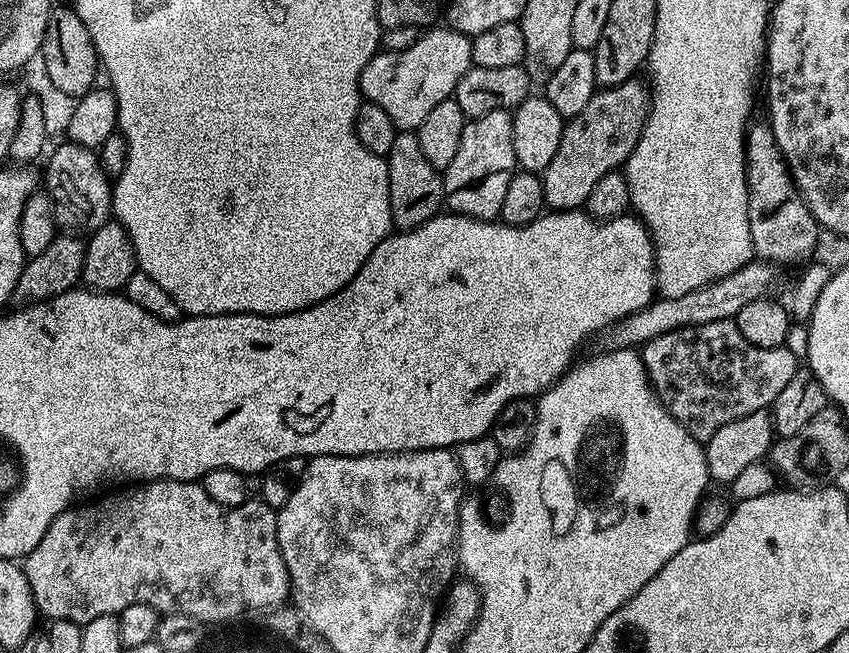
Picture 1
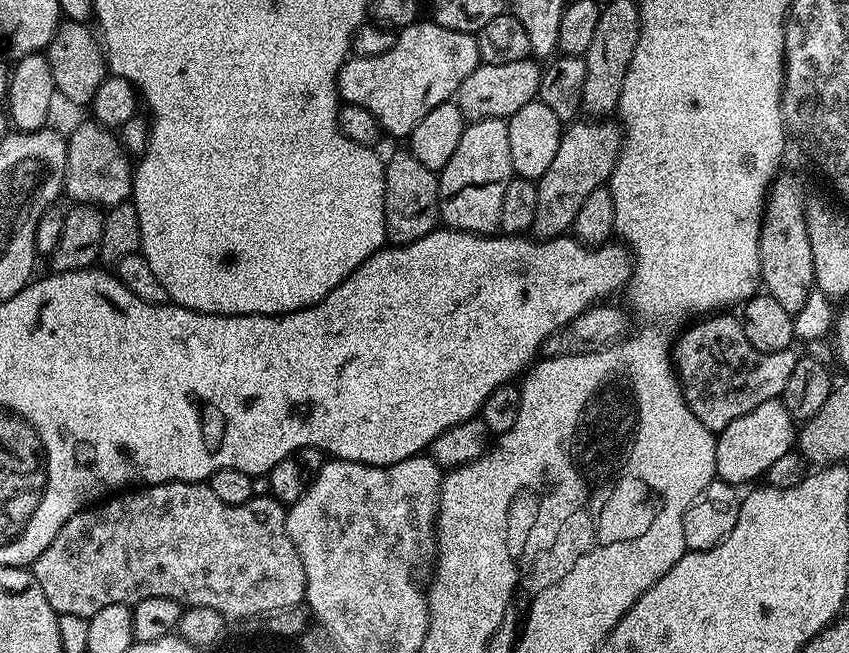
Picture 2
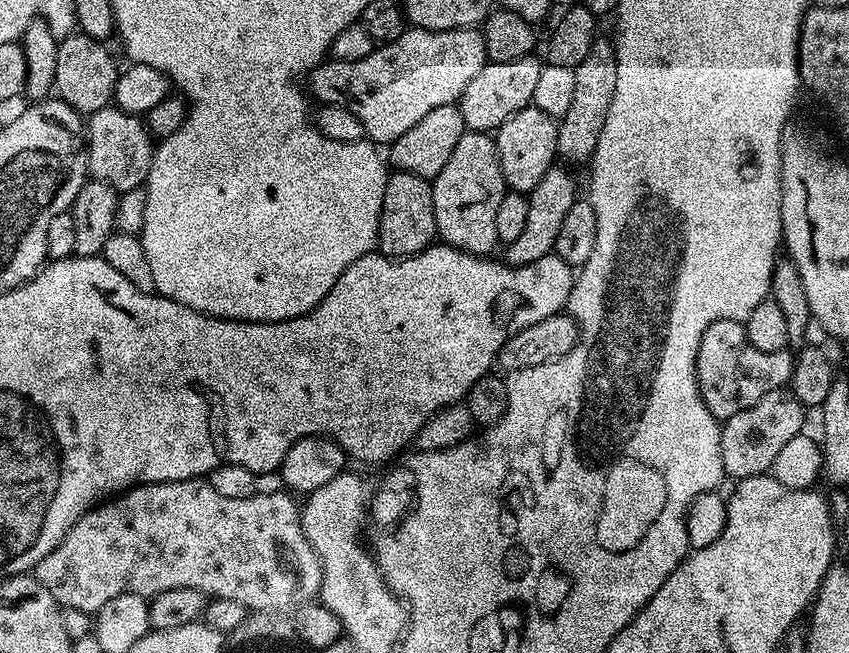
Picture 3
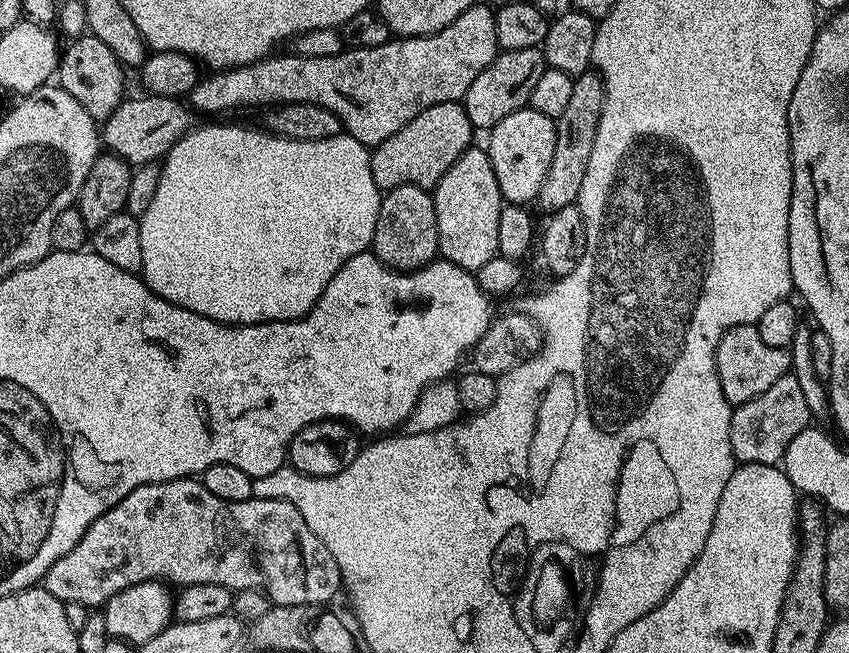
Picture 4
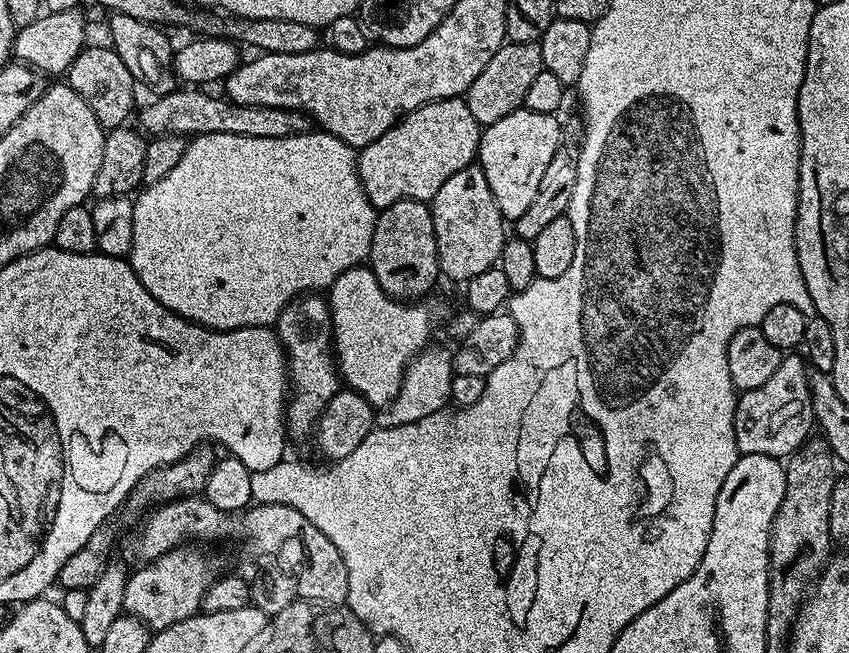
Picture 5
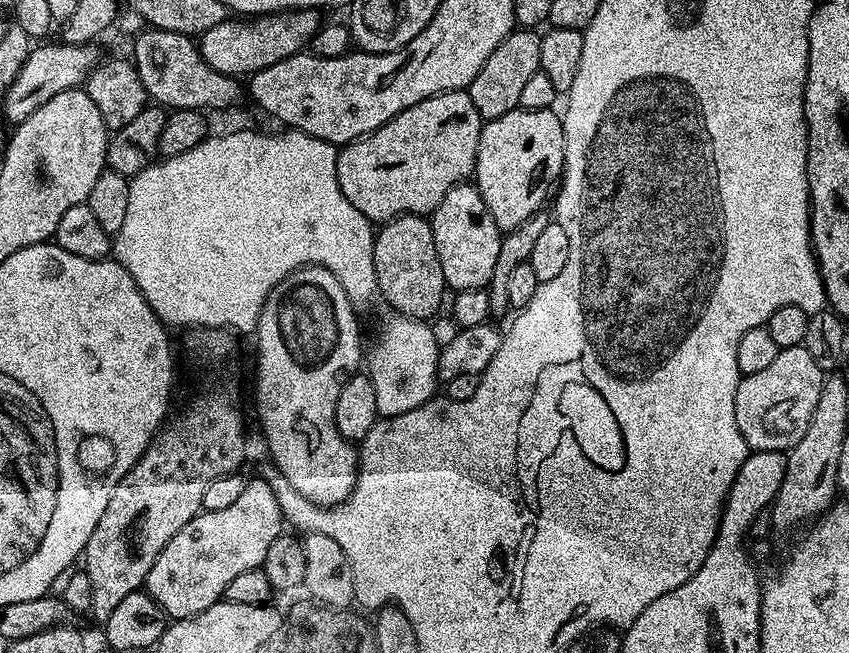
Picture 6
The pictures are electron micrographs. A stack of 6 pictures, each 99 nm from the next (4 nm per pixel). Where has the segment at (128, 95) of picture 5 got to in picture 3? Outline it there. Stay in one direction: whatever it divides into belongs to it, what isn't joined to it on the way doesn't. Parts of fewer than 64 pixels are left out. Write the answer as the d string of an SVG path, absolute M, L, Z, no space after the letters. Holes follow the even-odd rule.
M73 34L65 36L58 43L58 67L54 69L55 95L64 100L75 112L91 114L109 107L116 89L118 67L116 60L108 53L107 43L95 40L93 36Z

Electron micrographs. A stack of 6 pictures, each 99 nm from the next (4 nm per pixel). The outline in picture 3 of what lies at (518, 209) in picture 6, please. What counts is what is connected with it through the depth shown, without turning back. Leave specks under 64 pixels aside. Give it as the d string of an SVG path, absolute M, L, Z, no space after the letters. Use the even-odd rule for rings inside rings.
M529 106L518 110L510 118L506 118L506 122L502 122L502 126L496 129L494 139L502 166L504 183L511 191L525 194L532 192L534 186L542 182L546 170L554 166L554 161L558 156L556 151L557 127L557 121L553 117L534 106Z

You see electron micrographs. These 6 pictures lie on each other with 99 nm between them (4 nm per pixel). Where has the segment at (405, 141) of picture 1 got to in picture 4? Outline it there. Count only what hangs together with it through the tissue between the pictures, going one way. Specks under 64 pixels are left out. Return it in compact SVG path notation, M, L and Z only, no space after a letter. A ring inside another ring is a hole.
M413 184L389 188L381 195L378 222L374 226L371 252L387 268L398 272L413 272L437 259L438 218L434 210L432 192Z

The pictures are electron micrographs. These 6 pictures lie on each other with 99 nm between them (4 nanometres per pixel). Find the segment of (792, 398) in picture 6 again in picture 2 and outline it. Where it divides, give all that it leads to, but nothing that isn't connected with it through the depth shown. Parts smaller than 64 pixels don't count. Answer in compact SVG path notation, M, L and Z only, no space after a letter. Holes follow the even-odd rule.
M777 398L754 406L750 414L734 418L716 436L716 474L728 484L751 485L758 476L763 477L774 462L793 451L798 440L798 424L786 410L783 399Z

